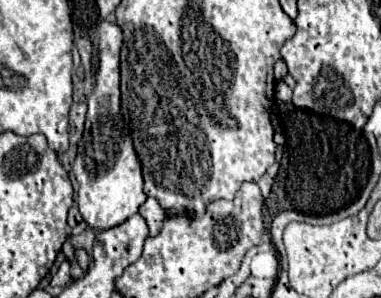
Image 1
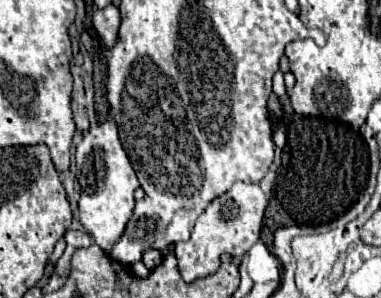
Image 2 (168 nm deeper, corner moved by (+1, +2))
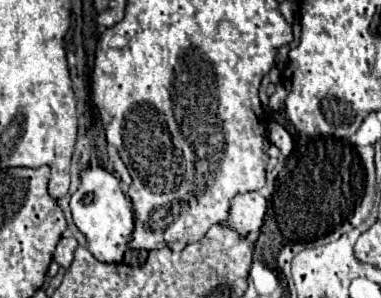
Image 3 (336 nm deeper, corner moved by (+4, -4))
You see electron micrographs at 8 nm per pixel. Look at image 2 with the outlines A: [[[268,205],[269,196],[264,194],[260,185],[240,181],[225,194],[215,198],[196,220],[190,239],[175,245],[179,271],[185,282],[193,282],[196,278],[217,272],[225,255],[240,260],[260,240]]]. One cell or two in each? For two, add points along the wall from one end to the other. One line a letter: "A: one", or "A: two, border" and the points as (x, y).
A: one

